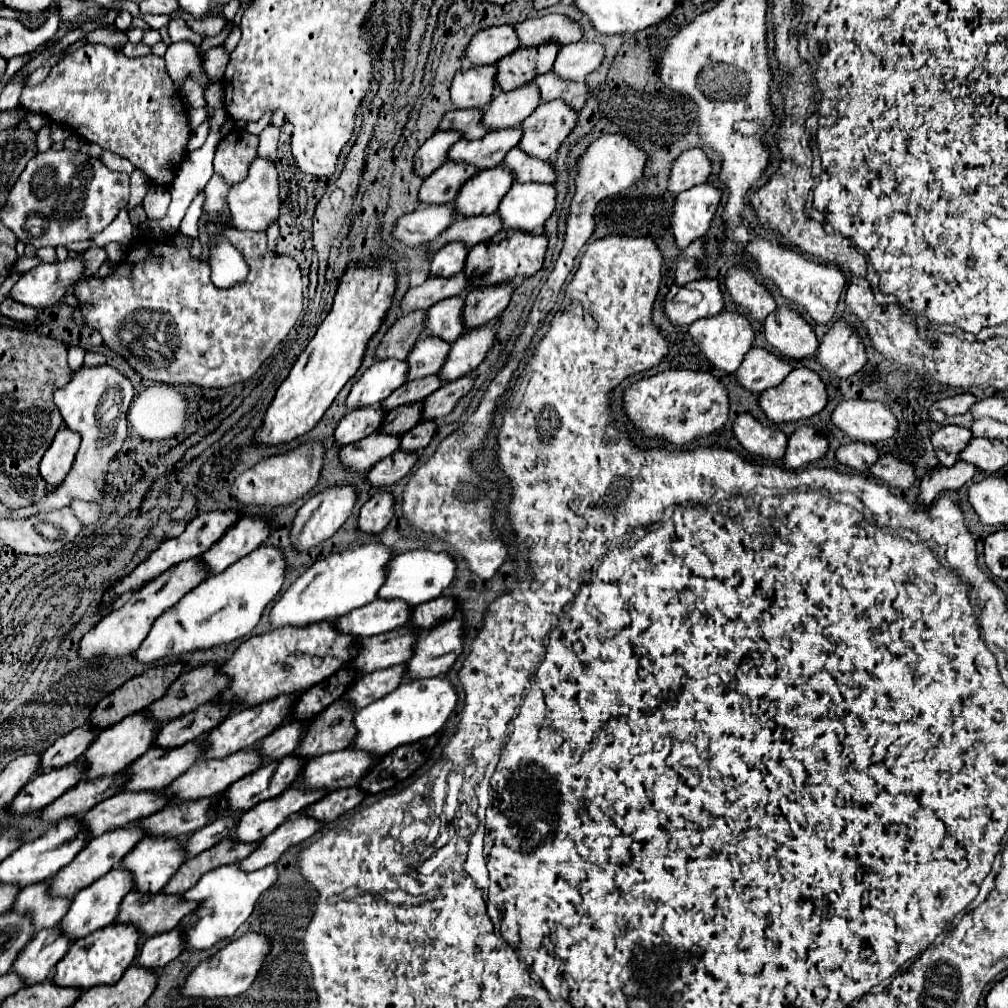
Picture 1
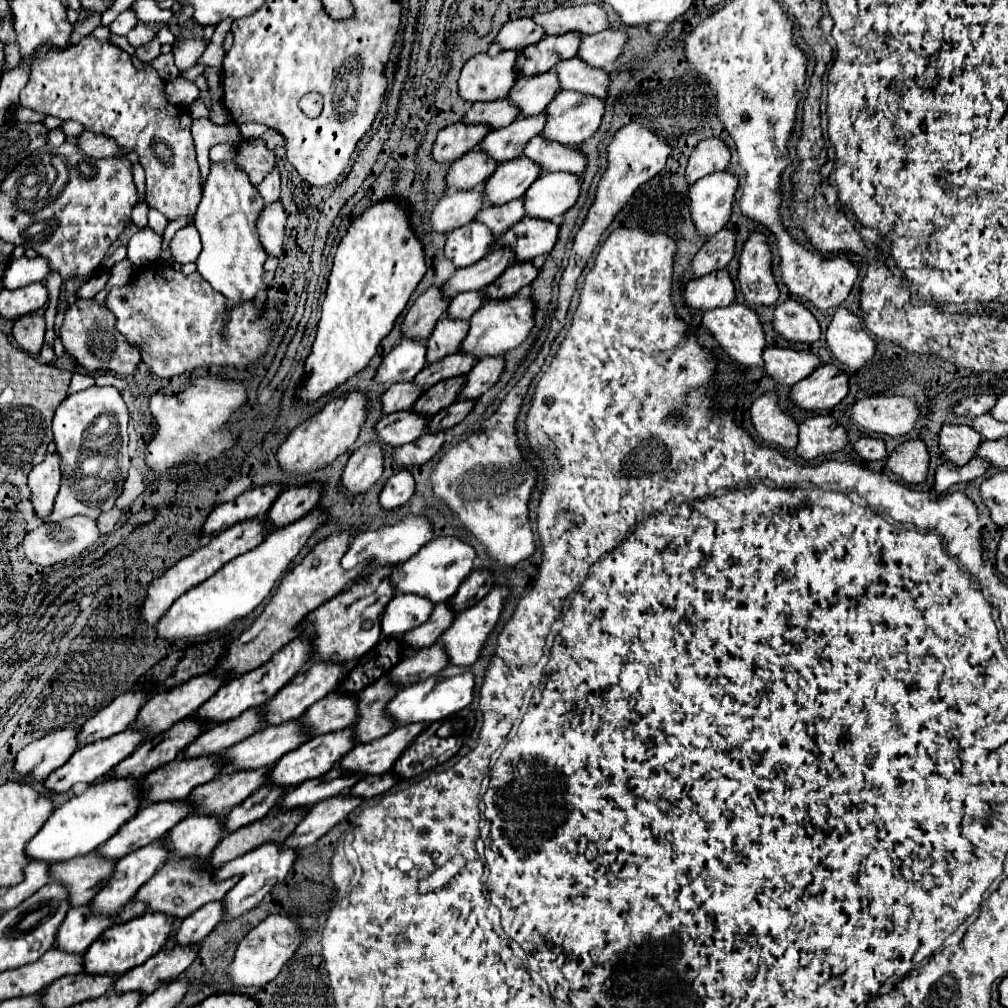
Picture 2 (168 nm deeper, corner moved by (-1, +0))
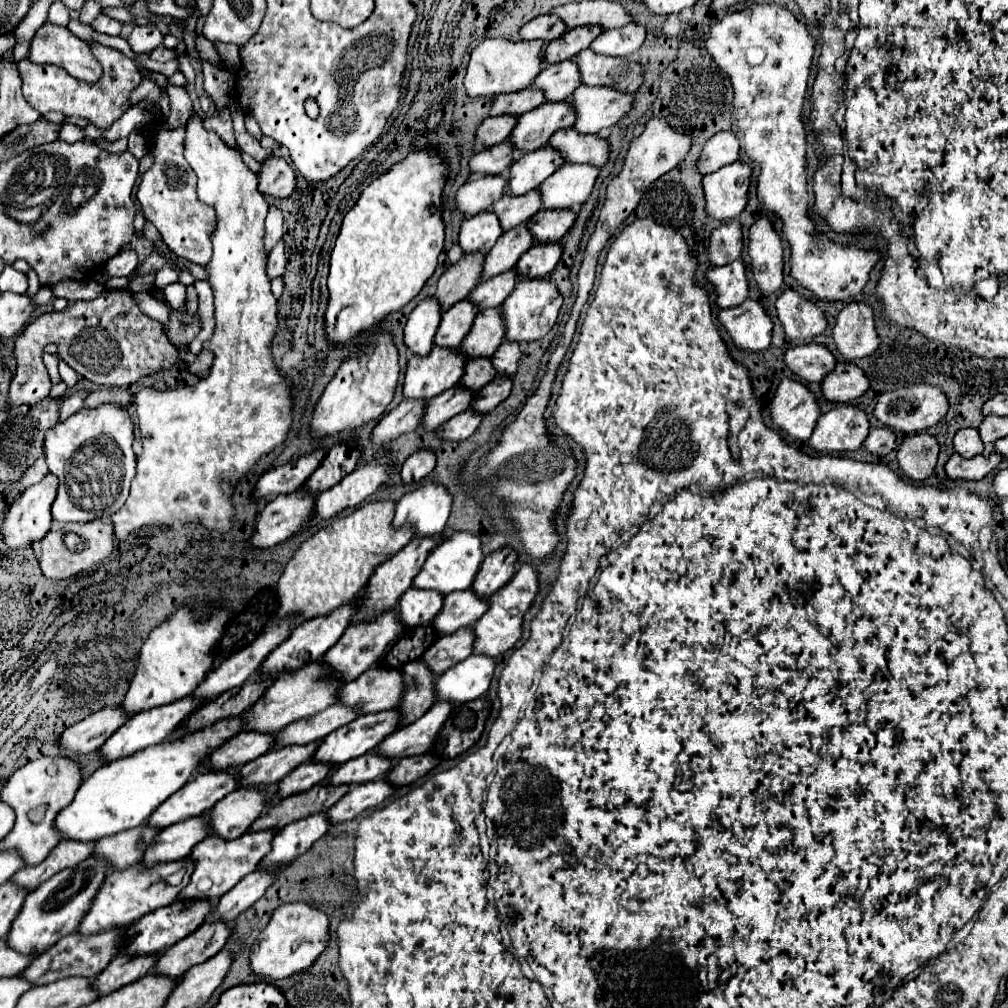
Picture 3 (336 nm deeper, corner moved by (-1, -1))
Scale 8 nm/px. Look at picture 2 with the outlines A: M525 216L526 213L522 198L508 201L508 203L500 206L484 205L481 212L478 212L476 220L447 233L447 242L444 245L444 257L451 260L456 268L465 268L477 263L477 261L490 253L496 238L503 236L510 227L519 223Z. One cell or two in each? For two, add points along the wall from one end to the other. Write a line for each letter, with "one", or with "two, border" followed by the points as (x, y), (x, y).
A: two, border (476, 221), (482, 222), (495, 238)

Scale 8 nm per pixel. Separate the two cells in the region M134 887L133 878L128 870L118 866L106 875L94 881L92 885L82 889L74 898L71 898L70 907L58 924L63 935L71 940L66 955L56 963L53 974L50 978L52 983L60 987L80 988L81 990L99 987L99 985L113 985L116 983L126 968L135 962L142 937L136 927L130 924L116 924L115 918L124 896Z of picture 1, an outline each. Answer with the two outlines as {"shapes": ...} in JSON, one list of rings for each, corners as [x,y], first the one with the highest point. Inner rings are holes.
{"shapes":[[[[118,866],[108,871],[106,875],[94,881],[86,889],[82,889],[74,898],[71,898],[70,907],[58,924],[59,930],[63,932],[63,935],[68,936],[71,941],[76,941],[76,939],[87,937],[97,929],[113,924],[122,899],[133,887],[133,878],[128,870]]],[[[113,922],[106,925],[87,937],[71,941],[66,955],[56,963],[50,980],[56,986],[81,990],[99,985],[113,985],[122,977],[126,968],[134,964],[140,941],[142,941],[140,933],[130,924]]]]}

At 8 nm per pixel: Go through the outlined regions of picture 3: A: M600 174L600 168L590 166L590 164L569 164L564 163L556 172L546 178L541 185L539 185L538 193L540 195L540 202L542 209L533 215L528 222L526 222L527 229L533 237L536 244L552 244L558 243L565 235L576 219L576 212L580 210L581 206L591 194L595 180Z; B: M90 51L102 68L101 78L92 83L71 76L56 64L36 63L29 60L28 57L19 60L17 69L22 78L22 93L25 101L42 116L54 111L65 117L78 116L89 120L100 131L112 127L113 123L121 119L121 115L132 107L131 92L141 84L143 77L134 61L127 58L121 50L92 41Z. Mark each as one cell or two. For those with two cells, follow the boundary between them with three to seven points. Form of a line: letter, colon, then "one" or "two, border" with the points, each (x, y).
A: two, border (542, 209), (567, 210), (570, 208), (575, 212)
B: one

